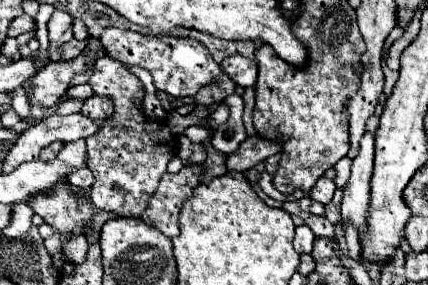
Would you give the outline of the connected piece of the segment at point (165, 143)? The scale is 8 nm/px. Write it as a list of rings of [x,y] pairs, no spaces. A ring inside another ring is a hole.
[[[100,56],[90,78],[94,94],[108,96],[114,102],[114,116],[86,140],[86,166],[94,172],[90,200],[96,208],[114,212],[122,218],[140,218],[148,208],[150,196],[156,192],[160,176],[166,172],[176,152],[176,136],[160,120],[144,116],[142,98],[144,84],[126,70],[126,66],[108,56]],[[130,158],[130,162],[126,162]],[[130,164],[130,166],[128,166]]]

